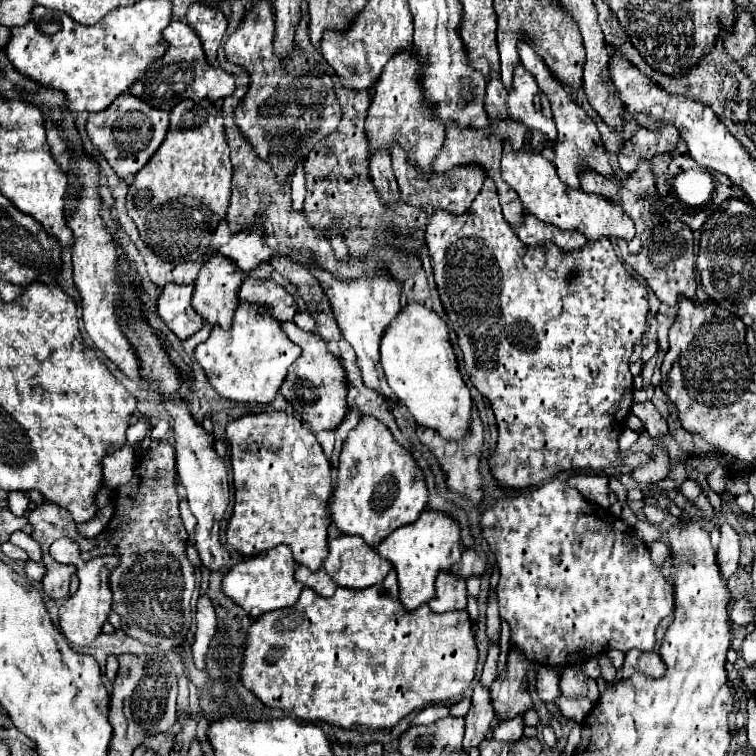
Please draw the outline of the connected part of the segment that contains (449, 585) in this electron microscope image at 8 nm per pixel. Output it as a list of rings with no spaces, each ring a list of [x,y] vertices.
[[[442,571],[436,579],[436,597],[430,599],[428,607],[434,613],[444,613],[444,611],[454,611],[466,609],[466,581],[452,573],[452,571]]]

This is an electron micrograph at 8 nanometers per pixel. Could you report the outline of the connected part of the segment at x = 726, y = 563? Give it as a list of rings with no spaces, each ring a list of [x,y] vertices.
[[[722,523],[722,541],[718,545],[718,561],[720,561],[720,571],[722,577],[728,579],[736,567],[738,567],[738,559],[740,559],[740,537],[734,531],[732,525]]]

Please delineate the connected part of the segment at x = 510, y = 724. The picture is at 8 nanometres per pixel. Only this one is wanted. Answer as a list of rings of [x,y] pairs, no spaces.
[[[520,715],[520,719],[512,721],[506,719],[506,723],[498,723],[492,729],[492,739],[494,741],[518,741],[522,737],[524,731],[524,715]]]

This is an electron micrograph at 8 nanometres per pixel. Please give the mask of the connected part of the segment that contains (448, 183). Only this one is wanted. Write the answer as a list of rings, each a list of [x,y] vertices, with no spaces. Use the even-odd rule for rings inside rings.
[[[394,147],[394,151],[390,153],[392,153],[392,169],[396,175],[402,199],[422,209],[426,205],[432,205],[434,209],[448,209],[460,215],[470,207],[470,203],[482,189],[482,181],[486,177],[478,165],[466,165],[466,167],[452,167],[450,171],[446,171],[446,175],[430,175],[430,179],[422,179],[422,175],[418,175],[418,167],[410,165],[410,161],[406,159],[406,151],[402,151],[402,147]]]

